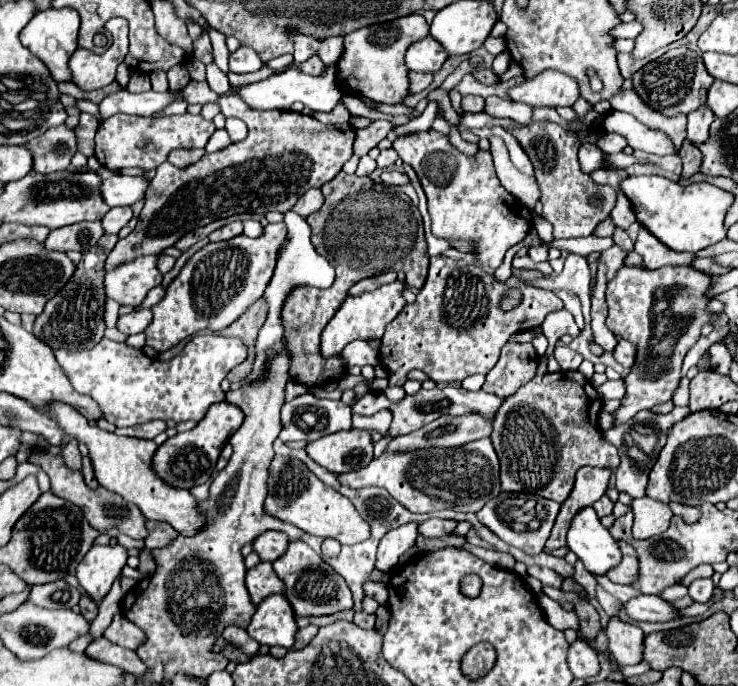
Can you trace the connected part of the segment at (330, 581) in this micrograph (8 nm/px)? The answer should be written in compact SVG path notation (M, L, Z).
M301 540L289 542L287 552L273 562L273 568L277 576L285 582L287 586L285 596L291 600L291 606L295 608L297 616L311 616L311 614L319 616L353 608L353 598L347 584L343 584L343 578L329 564L325 564L323 558L315 550L311 550L305 542Z

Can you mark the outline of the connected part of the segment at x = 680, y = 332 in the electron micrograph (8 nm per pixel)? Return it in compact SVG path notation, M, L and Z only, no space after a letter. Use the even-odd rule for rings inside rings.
M625 264L617 270L615 278L607 282L605 302L609 314L605 324L615 336L629 340L637 350L635 364L623 378L627 394L623 396L621 406L613 412L613 426L627 422L641 410L671 400L681 378L683 356L699 340L701 328L705 324L715 324L719 318L719 314L707 310L709 286L709 274L687 266L663 266L649 270Z

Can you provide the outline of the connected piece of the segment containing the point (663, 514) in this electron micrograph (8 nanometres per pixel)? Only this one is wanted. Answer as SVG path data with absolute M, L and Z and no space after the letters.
M649 496L633 500L634 523L632 534L634 538L647 539L667 530L673 512L665 502L653 500Z

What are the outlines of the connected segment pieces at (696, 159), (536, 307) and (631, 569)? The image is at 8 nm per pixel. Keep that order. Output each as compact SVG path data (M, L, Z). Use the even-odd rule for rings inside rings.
M689 140L683 142L681 152L679 152L681 160L683 160L683 178L691 178L695 172L699 172L699 164L701 164L701 152L695 144L691 144Z
M433 256L429 262L427 280L419 290L417 300L413 304L407 304L407 308L403 308L399 316L385 328L385 334L379 346L379 362L385 366L389 374L387 376L389 386L403 386L407 382L407 374L415 368L425 370L425 374L429 374L429 378L435 380L437 384L461 382L473 374L487 374L499 360L499 352L513 332L537 328L543 324L547 314L557 310L563 310L563 302L553 292L525 286L519 278L513 278L513 276L505 284L499 284L481 266L465 264L463 260L455 262L453 258L447 258L447 256ZM509 290L519 290L521 302L511 310L503 310L501 302Z
M618 541L618 545L623 558L615 568L609 570L607 576L617 584L631 584L631 580L635 580L635 572L637 572L635 550L627 542Z

